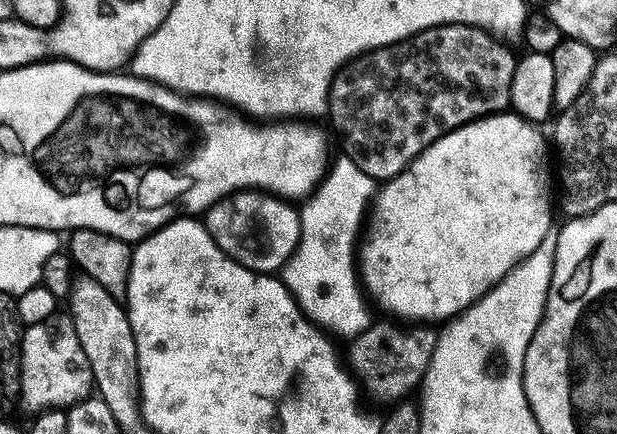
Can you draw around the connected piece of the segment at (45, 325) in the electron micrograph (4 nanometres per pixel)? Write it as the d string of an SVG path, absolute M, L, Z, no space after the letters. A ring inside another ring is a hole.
M54 314L51 318L43 318L43 322L28 325L21 334L21 394L19 403L29 414L40 414L50 410L68 410L81 400L89 399L94 391L93 375L87 354L83 354L83 346L79 346L79 338L75 334L73 320L67 314Z

